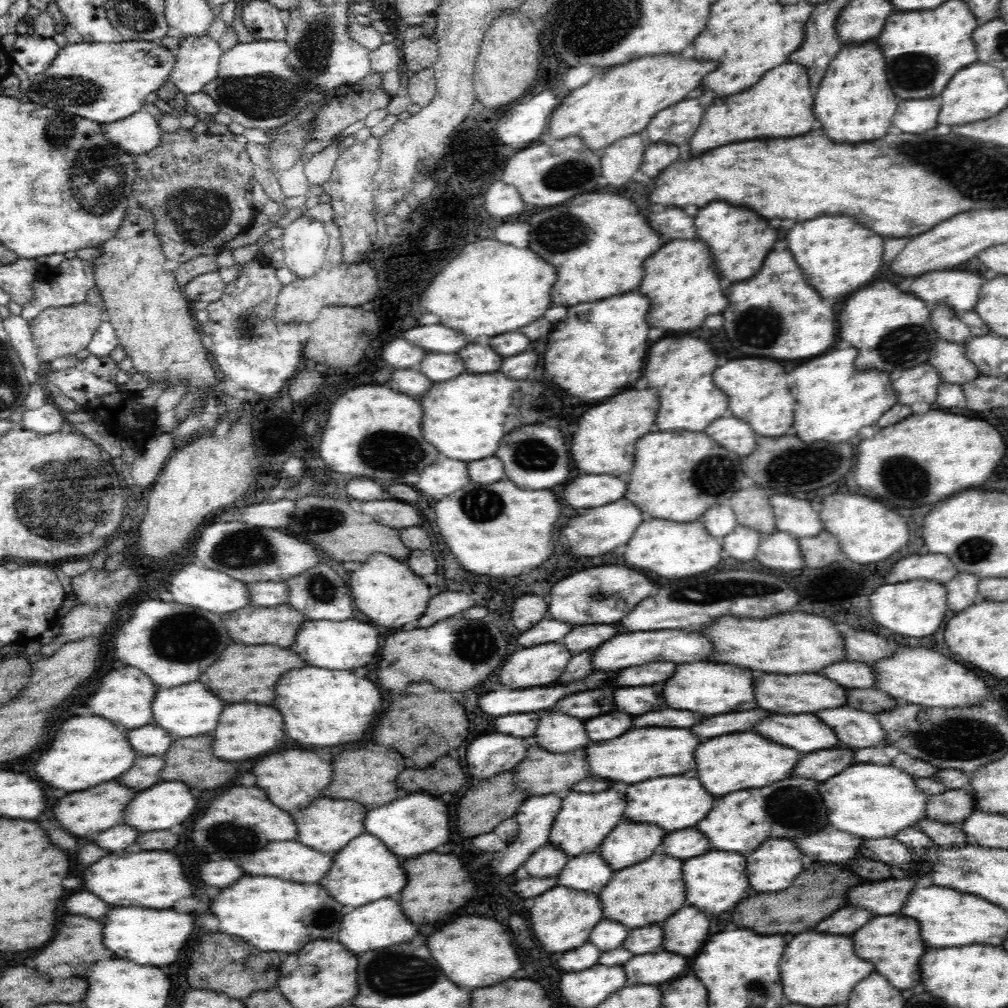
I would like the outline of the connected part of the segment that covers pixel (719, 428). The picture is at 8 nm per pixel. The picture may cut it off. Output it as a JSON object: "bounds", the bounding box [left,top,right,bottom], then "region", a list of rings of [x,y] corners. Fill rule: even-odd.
{"bounds":[706,418,756,457],"region":[[[738,418],[714,420],[706,428],[706,434],[712,436],[720,446],[724,446],[730,452],[742,457],[752,454],[756,448],[754,430],[744,420],[738,420]]]}

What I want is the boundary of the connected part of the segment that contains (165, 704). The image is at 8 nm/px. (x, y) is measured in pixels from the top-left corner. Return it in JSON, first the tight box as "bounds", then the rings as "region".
{"bounds":[151,682,224,738],"region":[[[202,682],[181,684],[174,688],[158,687],[156,696],[152,700],[151,724],[164,728],[175,738],[200,736],[216,728],[222,710],[224,710],[224,702],[218,696],[214,696]]]}

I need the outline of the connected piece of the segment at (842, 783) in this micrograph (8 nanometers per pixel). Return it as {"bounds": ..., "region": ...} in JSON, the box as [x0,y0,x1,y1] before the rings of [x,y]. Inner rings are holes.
{"bounds":[820,762,928,839],"region":[[[856,762],[844,768],[844,772],[826,780],[820,786],[820,794],[830,810],[830,825],[861,839],[892,838],[900,830],[912,828],[927,818],[928,795],[916,785],[914,777],[894,765]]]}

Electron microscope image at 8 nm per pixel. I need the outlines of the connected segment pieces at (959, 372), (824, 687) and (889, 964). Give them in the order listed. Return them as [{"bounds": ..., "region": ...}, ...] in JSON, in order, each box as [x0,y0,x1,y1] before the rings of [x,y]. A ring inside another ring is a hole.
[{"bounds":[928,339,980,384],"region":[[[939,339],[930,351],[928,363],[940,373],[940,382],[964,384],[980,376],[978,367],[966,357],[966,342]]]},{"bounds":[756,674,846,714],"region":[[[764,674],[760,692],[756,694],[758,706],[776,714],[814,714],[824,708],[836,708],[846,705],[846,687],[828,680],[820,674]]]},{"bounds":[852,914,926,990],"region":[[[900,914],[876,916],[868,924],[864,924],[858,932],[854,932],[852,938],[856,956],[872,962],[876,966],[876,972],[886,976],[892,986],[908,990],[920,984],[920,958],[926,952],[926,944],[922,942],[920,924],[916,924],[916,920]]]}]

